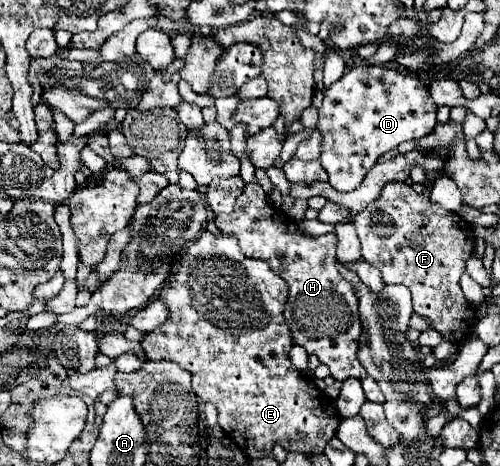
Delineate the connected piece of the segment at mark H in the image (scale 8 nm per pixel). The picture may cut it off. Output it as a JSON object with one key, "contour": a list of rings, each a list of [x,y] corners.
{"contour":[[[245,184],[243,194],[235,202],[235,210],[231,214],[217,214],[215,226],[227,236],[237,236],[245,256],[265,260],[271,270],[287,282],[289,296],[283,316],[295,344],[327,364],[335,380],[363,378],[365,368],[357,358],[361,336],[357,296],[353,286],[339,272],[335,258],[337,236],[325,234],[319,238],[305,238],[291,218],[265,200],[265,192],[259,184]]]}

